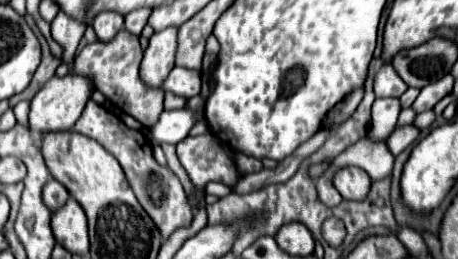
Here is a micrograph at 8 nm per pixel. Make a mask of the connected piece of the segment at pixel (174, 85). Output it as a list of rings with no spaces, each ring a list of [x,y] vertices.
[[[174,67],[164,83],[164,91],[172,91],[186,99],[198,95],[200,87],[202,87],[200,71],[190,71],[190,69],[182,69],[182,67]]]

